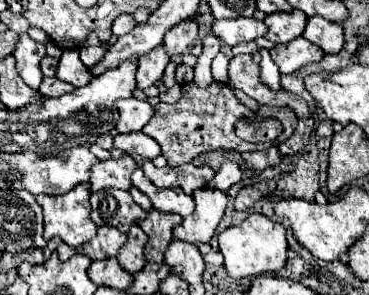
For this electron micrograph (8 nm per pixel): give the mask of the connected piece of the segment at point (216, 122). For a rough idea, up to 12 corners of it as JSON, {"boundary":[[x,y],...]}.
{"boundary":[[182,86],[186,100],[160,102],[142,128],[168,166],[210,150],[254,152],[236,122],[258,122],[232,88]]}

